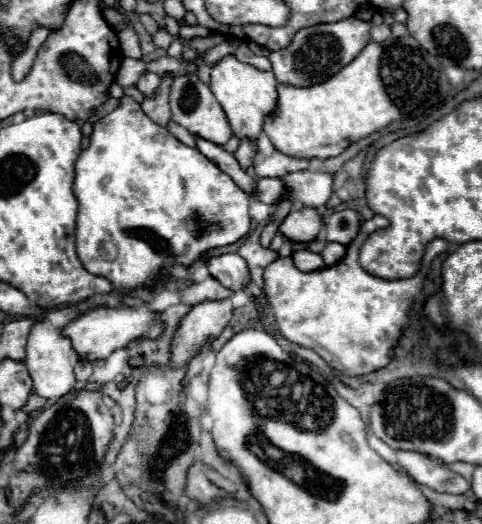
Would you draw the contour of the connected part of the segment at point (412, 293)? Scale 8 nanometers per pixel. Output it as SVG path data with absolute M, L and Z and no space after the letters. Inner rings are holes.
M374 215L360 225L356 239L348 245L342 261L320 271L298 271L292 257L278 257L264 269L264 295L278 317L280 333L302 347L316 351L334 371L360 377L374 373L390 363L390 353L398 345L402 329L408 325L408 313L416 295L424 287L424 279L436 255L444 253L448 243L434 239L426 247L422 269L410 279L384 281L372 277L358 265L358 251L362 243L376 229L388 227L388 219Z

